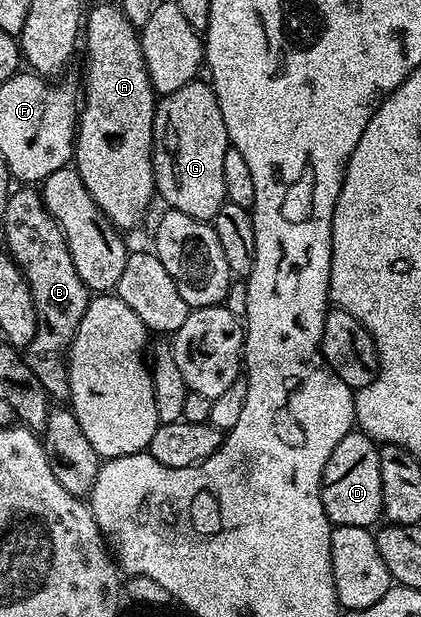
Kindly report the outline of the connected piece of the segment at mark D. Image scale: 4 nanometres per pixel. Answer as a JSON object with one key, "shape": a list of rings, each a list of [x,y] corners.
{"shape":[[[354,428],[346,436],[342,436],[342,440],[338,440],[334,452],[330,452],[330,460],[326,460],[326,468],[320,481],[320,495],[322,508],[333,527],[372,528],[381,521],[384,505],[382,504],[380,446],[373,442],[371,436],[359,428]]]}

